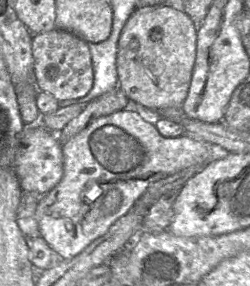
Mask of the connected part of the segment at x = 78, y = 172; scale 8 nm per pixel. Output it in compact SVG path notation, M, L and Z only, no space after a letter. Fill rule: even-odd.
M131 110L116 111L93 120L77 135L62 143L62 152L64 175L52 190L39 198L36 219L40 236L64 260L72 259L95 239L104 235L113 224L131 210L153 182L189 167L205 166L217 159L219 155L223 155L216 145L194 140L184 134L166 138L158 132L155 125ZM91 183L99 184L104 192L93 203L86 204L84 191ZM110 190L118 190L121 201L113 214L105 216L101 211L101 205L105 194Z

